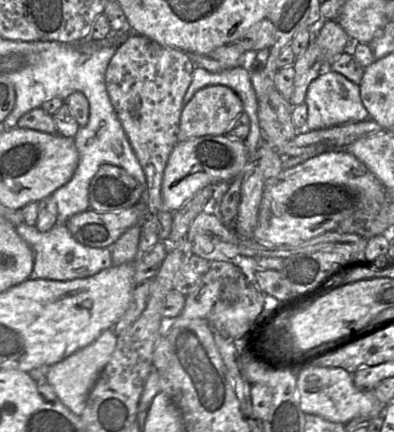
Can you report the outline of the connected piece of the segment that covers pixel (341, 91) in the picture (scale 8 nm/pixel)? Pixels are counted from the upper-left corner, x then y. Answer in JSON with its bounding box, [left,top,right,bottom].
[304,69,370,131]

